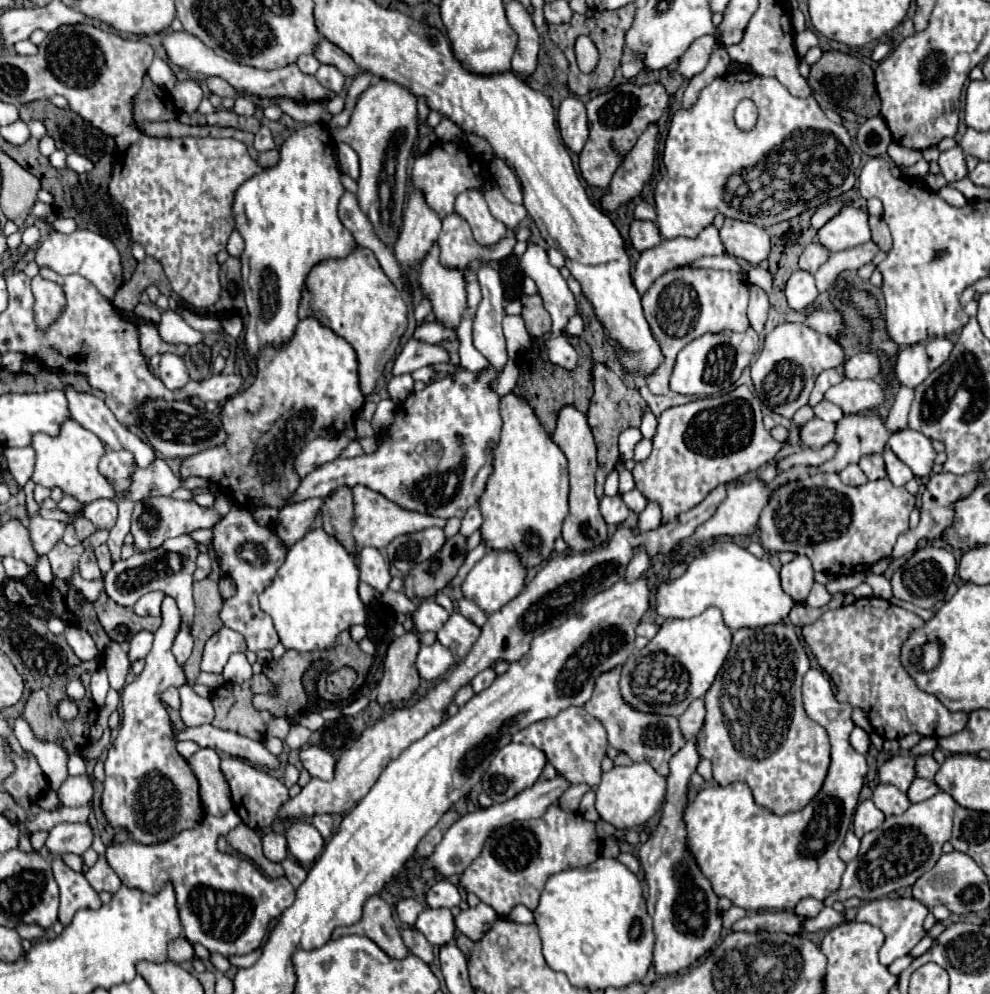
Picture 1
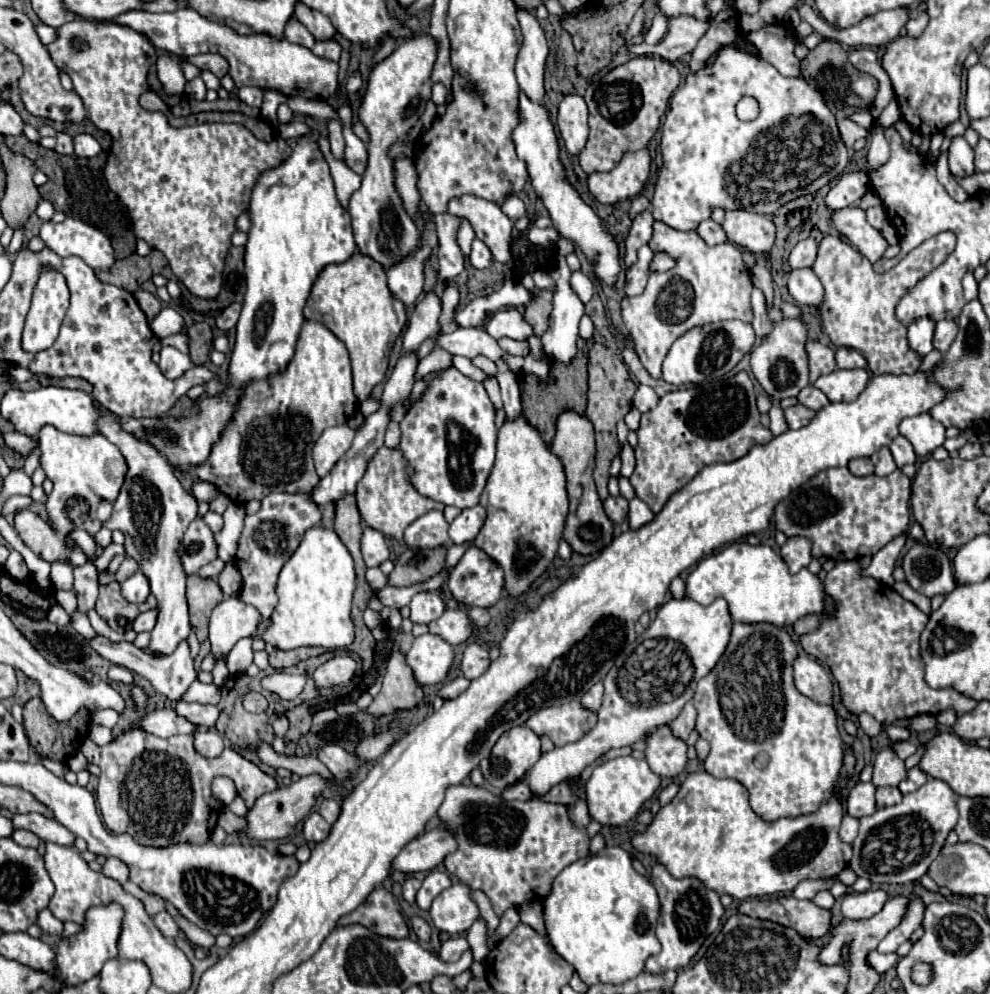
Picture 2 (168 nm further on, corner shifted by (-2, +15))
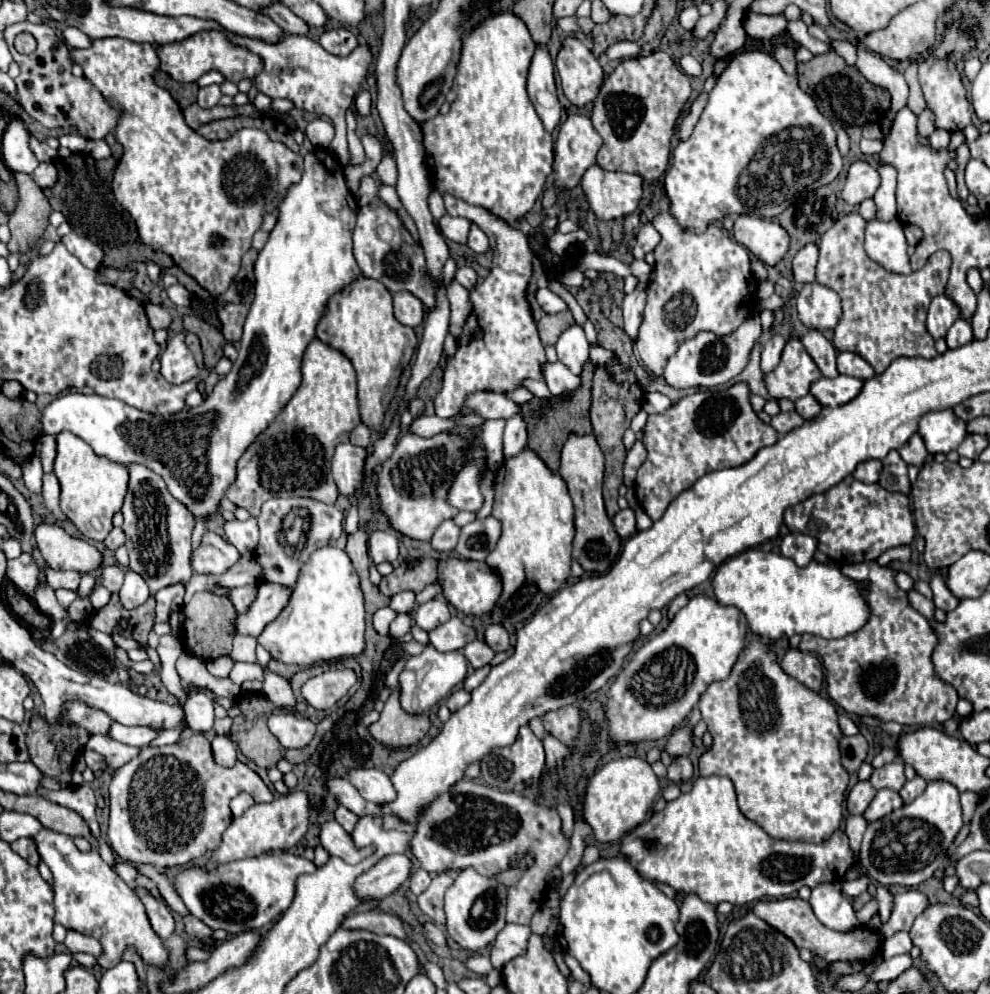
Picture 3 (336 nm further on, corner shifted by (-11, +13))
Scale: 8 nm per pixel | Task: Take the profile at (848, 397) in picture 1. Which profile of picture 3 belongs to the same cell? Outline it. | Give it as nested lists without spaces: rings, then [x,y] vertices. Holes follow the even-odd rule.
[[[839,374],[833,380],[821,378],[821,380],[813,382],[809,392],[815,396],[815,400],[821,406],[833,408],[833,406],[841,406],[841,404],[847,404],[849,400],[853,400],[861,392],[861,386],[863,386],[863,380]]]

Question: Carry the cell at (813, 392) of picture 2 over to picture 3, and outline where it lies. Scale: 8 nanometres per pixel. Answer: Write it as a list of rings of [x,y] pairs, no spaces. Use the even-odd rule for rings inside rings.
[[[807,394],[807,396],[795,400],[795,412],[799,416],[803,416],[803,420],[809,420],[809,418],[815,418],[821,412],[821,404],[811,394]]]

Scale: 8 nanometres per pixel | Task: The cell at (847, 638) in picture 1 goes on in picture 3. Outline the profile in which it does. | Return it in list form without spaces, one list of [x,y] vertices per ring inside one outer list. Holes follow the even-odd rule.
[[[861,562],[861,564],[845,564],[841,566],[843,574],[853,578],[853,580],[861,580],[861,582],[869,582],[871,588],[867,592],[867,602],[871,608],[871,618],[869,622],[855,634],[849,634],[845,638],[837,638],[837,640],[825,640],[813,634],[803,634],[801,636],[801,644],[799,650],[807,650],[807,652],[815,652],[823,658],[823,666],[825,666],[825,692],[827,696],[837,702],[845,712],[853,714],[853,716],[875,716],[883,722],[897,722],[901,726],[927,726],[927,724],[943,724],[947,722],[953,714],[955,714],[955,706],[957,706],[957,690],[939,680],[935,676],[935,668],[933,668],[933,660],[931,654],[935,650],[935,646],[939,644],[937,634],[933,632],[933,628],[929,626],[929,622],[909,604],[907,600],[907,592],[903,592],[897,582],[895,582],[895,570],[889,566],[879,566],[877,562]]]

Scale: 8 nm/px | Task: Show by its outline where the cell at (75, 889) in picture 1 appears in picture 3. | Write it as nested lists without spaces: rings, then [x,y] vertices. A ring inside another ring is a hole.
[[[39,830],[33,838],[41,860],[53,872],[55,884],[55,922],[67,930],[77,930],[85,936],[101,940],[103,956],[97,960],[101,968],[111,968],[121,960],[127,946],[135,946],[145,964],[163,966],[167,962],[167,948],[161,938],[151,930],[149,918],[137,894],[107,866],[97,850],[81,852],[67,834],[53,830]]]

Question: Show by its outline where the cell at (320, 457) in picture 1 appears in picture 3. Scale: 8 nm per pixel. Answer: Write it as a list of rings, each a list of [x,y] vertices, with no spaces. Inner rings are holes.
[[[339,444],[333,456],[333,478],[343,496],[353,496],[363,492],[363,466],[367,452],[353,444]]]

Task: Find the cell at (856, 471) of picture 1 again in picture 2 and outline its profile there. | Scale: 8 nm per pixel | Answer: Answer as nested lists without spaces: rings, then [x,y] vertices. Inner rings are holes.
[[[854,458],[854,460],[850,460],[848,470],[850,470],[854,476],[868,476],[868,474],[874,472],[874,464],[872,464],[868,458]]]

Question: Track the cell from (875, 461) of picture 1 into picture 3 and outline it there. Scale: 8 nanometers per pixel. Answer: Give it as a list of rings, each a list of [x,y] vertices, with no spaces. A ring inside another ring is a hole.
[[[891,450],[883,458],[883,472],[879,478],[879,486],[891,492],[901,492],[901,494],[911,494],[911,484],[907,478],[907,464],[899,456],[897,450]]]

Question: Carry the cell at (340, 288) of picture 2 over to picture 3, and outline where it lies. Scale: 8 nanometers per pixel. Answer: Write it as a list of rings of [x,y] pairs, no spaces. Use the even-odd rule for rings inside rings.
[[[359,278],[351,282],[343,292],[329,300],[329,308],[317,326],[317,338],[331,348],[343,352],[355,372],[359,388],[359,412],[361,422],[369,430],[381,430],[385,420],[385,408],[389,402],[389,384],[395,370],[401,364],[405,348],[409,346],[409,334],[413,330],[399,324],[393,316],[393,296],[389,290],[371,278]]]

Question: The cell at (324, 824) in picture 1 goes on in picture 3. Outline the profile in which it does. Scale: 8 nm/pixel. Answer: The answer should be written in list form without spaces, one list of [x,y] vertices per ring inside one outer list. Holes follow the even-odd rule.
[[[339,806],[337,808],[337,812],[335,812],[335,820],[347,830],[347,832],[353,832],[353,828],[355,828],[355,824],[357,824],[357,820],[359,820],[359,816],[355,816],[353,812],[349,812],[347,808],[343,808],[343,806]]]

